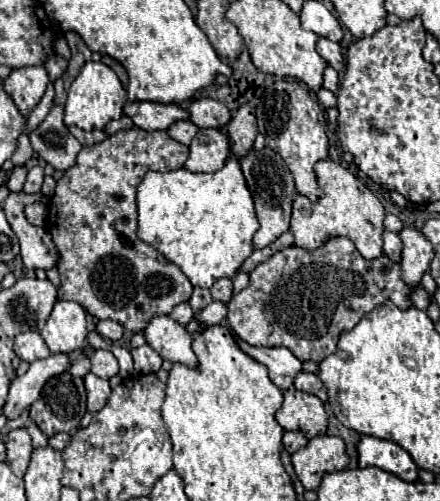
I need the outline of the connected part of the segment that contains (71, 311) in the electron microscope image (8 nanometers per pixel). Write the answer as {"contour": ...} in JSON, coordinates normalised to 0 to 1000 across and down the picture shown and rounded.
{"contour":[[[130,601],[102,653],[93,657],[93,673],[120,705],[184,697],[198,681],[193,617],[170,601]]]}

